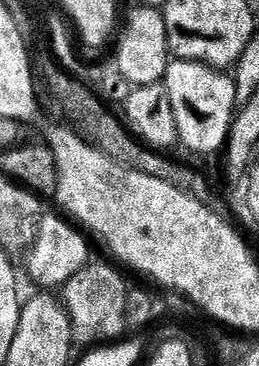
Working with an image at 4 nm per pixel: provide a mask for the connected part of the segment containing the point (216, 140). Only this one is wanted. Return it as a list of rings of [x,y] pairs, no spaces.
[[[173,59],[163,81],[170,106],[174,106],[174,122],[178,124],[178,144],[196,156],[212,156],[225,151],[232,120],[238,111],[236,82],[227,71],[211,68],[197,60]]]

